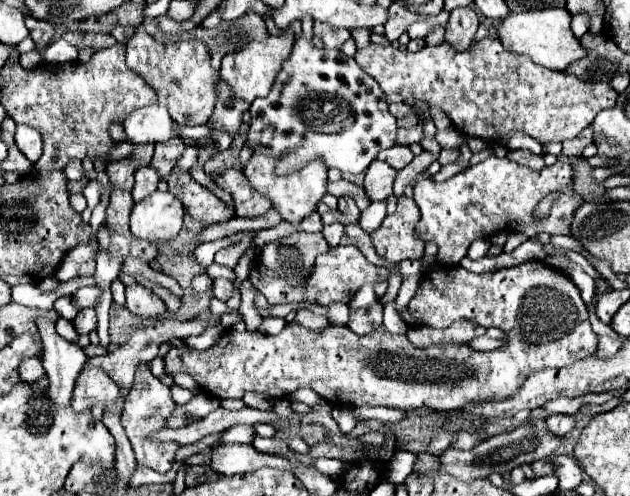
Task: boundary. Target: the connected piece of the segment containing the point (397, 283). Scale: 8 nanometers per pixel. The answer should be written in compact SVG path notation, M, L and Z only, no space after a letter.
M393 271L389 280L390 280L388 281L389 287L386 294L382 298L379 299L379 301L382 304L395 300L402 284L402 277L398 271Z

